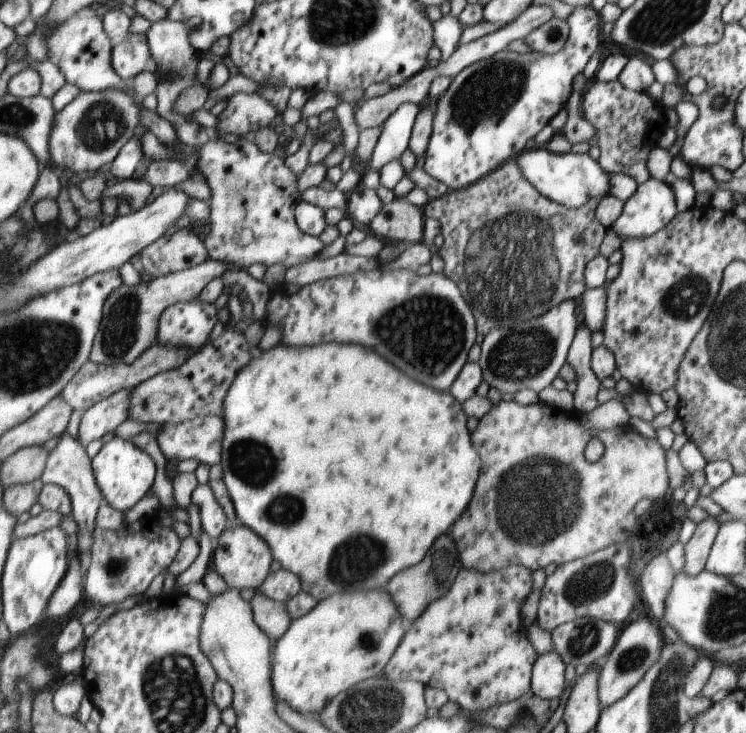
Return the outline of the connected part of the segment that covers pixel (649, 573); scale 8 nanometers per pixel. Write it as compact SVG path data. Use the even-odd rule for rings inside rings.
M665 553L655 556L641 574L641 594L644 595L645 604L657 622L663 619L665 598L672 586L673 578L674 573Z

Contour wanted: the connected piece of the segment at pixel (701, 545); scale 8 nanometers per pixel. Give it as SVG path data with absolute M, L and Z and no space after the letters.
M708 517L696 526L691 539L684 545L684 564L680 571L683 575L693 577L704 570L718 526L712 517Z

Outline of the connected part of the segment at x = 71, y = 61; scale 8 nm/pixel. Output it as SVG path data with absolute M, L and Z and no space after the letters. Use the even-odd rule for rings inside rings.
M85 8L75 14L70 20L54 27L54 32L48 39L50 46L50 61L59 66L66 80L76 85L80 91L107 92L120 89L123 93L131 95L131 88L127 82L115 71L112 64L114 46L104 30L103 17L99 18L93 8Z

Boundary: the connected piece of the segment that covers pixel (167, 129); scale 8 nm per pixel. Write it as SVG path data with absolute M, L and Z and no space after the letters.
M134 100L134 102L140 107L139 123L147 128L147 131L153 132L175 150L183 149L187 154L189 152L199 153L197 167L205 176L205 181L212 192L209 201L211 215L203 236L204 244L212 260L227 265L236 265L246 270L253 263L263 263L265 266L281 263L287 269L316 258L316 254L320 252L323 245L319 238L305 235L295 224L294 213L298 203L301 202L298 191L299 176L287 166L283 160L283 155L275 156L275 154L263 152L250 137L234 139L231 142L213 137L213 140L207 142L201 149L193 149L179 140L176 128L173 128L171 123L163 119L157 110L147 110L139 100Z

